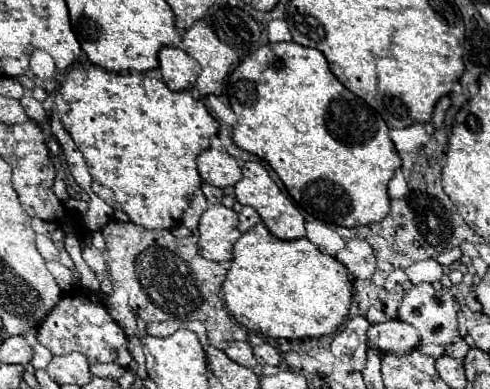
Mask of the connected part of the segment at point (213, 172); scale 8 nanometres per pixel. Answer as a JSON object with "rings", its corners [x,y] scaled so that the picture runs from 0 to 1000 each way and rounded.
{"rings":[[[420,380],[408,401],[404,401],[404,442],[408,458],[424,473],[437,478],[469,478],[478,468],[486,468],[494,458],[494,432],[482,416],[478,401],[461,396],[457,386],[441,386],[441,380]]]}

